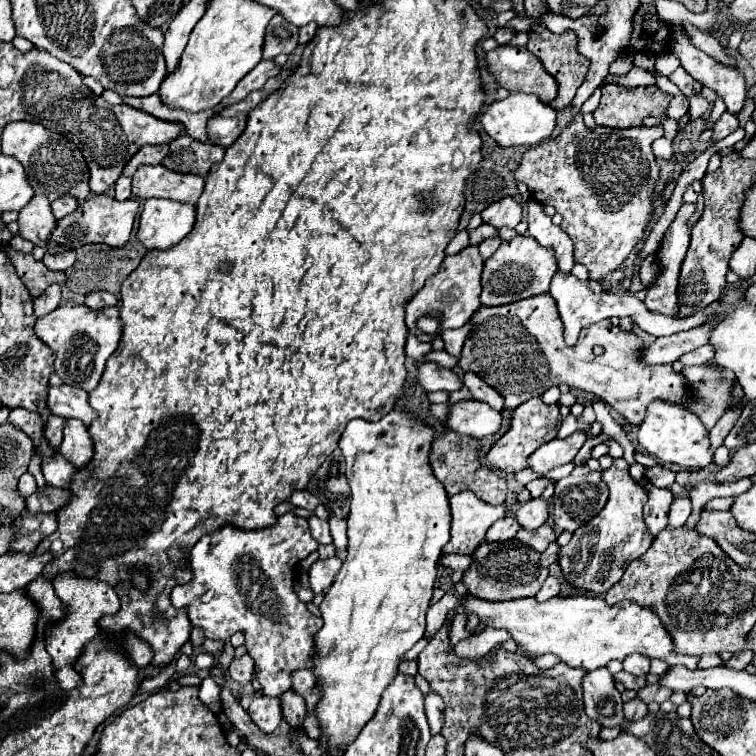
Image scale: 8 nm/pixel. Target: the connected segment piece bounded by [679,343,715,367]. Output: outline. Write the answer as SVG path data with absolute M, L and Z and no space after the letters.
M707 343L707 345L699 347L699 349L693 349L693 351L685 353L685 355L681 355L679 361L683 363L683 367L689 367L689 365L703 365L703 363L709 363L709 361L713 359L713 353L715 353L715 349L711 349L711 345Z

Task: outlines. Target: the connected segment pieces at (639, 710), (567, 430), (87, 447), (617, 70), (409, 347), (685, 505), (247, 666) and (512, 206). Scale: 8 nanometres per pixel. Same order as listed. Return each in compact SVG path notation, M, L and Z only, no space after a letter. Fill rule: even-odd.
M633 699L633 701L623 705L623 713L625 713L627 721L639 721L639 719L643 719L647 715L647 705L643 701L639 701L639 699Z
M569 413L567 417L563 417L563 423L561 423L559 431L557 431L557 439L565 439L565 437L569 437L571 433L575 433L577 429L579 429L579 423L577 423L577 419Z
M67 419L59 453L77 469L85 469L93 459L93 441L79 419Z
M631 51L621 53L621 57L615 61L615 65L611 65L609 73L611 75L625 75L625 73L629 73L629 69L631 69Z
M410 333L408 334L405 352L409 357L413 358L417 362L424 362L426 354L428 354L431 350L431 343L421 342L414 335L411 335Z
M689 497L675 498L668 516L669 527L671 527L671 529L683 527L689 515L691 515L691 499L689 499Z
M249 655L233 659L231 665L229 665L229 677L233 681L237 681L239 685L249 683L251 681L251 673L253 673L253 659Z
M505 197L493 205L489 205L487 209L481 211L481 217L485 223L493 225L493 227L515 227L521 217L523 217L523 211L521 207L515 203L513 197Z

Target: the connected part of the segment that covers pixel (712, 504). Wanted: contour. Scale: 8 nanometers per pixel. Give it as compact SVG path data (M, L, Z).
M713 498L705 506L704 510L718 510L725 511L730 510L731 505L734 502L734 498Z

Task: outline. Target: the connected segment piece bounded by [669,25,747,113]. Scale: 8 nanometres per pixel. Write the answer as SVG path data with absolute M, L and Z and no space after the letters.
M677 25L677 27L673 29L673 33L671 33L669 51L673 51L673 55L681 59L683 69L685 69L693 79L697 79L703 87L709 87L709 89L713 89L717 95L723 97L723 101L725 101L725 105L727 105L727 111L731 111L731 113L741 113L741 111L743 111L743 107L745 107L745 97L747 97L747 85L745 85L743 75L741 75L737 69L727 67L727 65L715 61L713 57L709 57L707 53L699 51L699 49L689 41L689 37L683 33L683 27L681 27L681 25Z

